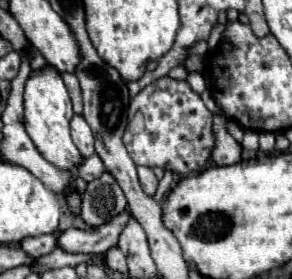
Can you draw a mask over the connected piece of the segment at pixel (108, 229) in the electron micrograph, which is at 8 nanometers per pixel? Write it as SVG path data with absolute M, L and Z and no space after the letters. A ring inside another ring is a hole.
M124 212L92 232L68 228L66 232L60 232L56 244L60 250L68 250L70 254L104 254L110 246L116 246L118 236L126 226L126 222L128 222L128 214Z

